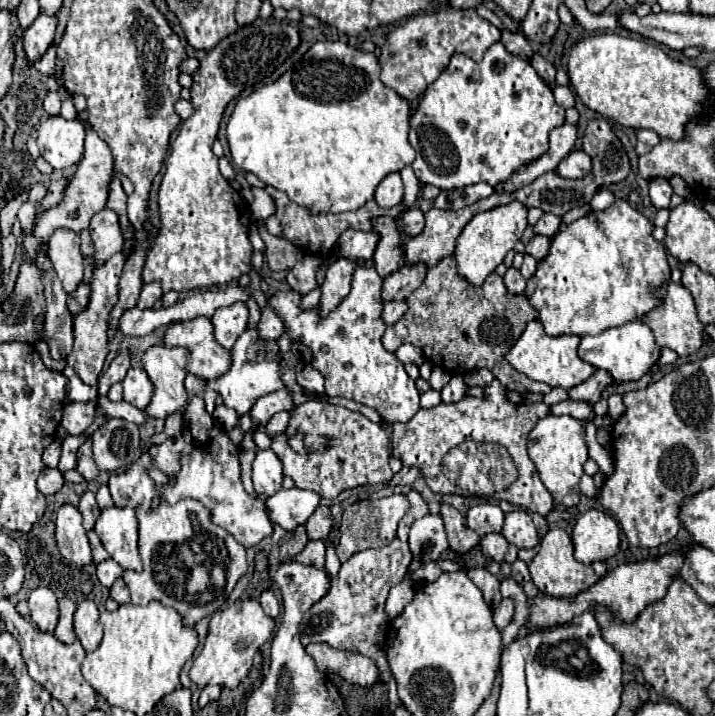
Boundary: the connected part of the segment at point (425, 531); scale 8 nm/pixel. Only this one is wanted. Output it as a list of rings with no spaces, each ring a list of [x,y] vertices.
[[[427,514],[413,522],[409,532],[409,550],[415,562],[437,560],[447,548],[447,536],[441,516]]]

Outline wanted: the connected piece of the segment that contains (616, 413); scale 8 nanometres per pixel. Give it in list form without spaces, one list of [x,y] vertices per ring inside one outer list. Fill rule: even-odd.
[[[611,394],[609,396],[609,416],[613,418],[613,420],[619,420],[623,414],[625,414],[625,404],[623,404],[623,394]]]

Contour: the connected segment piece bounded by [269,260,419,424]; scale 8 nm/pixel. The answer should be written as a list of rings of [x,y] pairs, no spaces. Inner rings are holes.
[[[371,260],[353,262],[355,272],[351,292],[327,318],[321,320],[317,308],[309,312],[299,310],[297,304],[301,296],[293,290],[277,292],[269,298],[269,306],[289,326],[291,342],[303,342],[313,350],[315,358],[311,360],[311,366],[325,376],[325,394],[349,398],[375,408],[389,424],[407,422],[419,410],[419,392],[395,354],[381,346],[381,336],[387,328],[381,320],[383,304],[379,302],[383,278],[377,274]]]

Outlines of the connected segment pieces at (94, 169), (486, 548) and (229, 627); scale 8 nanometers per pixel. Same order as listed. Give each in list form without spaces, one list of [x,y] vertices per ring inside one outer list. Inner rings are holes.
[[[79,120],[87,132],[85,136],[85,154],[79,162],[79,168],[77,172],[73,174],[71,178],[71,186],[67,186],[67,194],[65,194],[65,200],[63,204],[59,204],[57,208],[51,208],[43,214],[37,216],[35,220],[35,226],[33,230],[23,236],[23,244],[27,248],[27,254],[31,258],[35,258],[39,246],[43,246],[43,250],[47,250],[47,238],[51,236],[51,230],[57,230],[57,228],[69,228],[69,230],[75,230],[75,232],[81,232],[83,228],[89,226],[89,218],[99,212],[105,202],[107,202],[107,188],[109,188],[109,180],[111,180],[111,174],[113,174],[113,156],[111,156],[111,150],[109,146],[97,136],[97,132],[89,126],[89,122],[83,122]]]
[[[487,534],[481,538],[481,552],[495,562],[515,562],[517,548],[511,546],[501,534]]]
[[[237,600],[233,606],[225,610],[217,610],[211,616],[205,646],[201,654],[193,660],[189,672],[191,680],[199,688],[205,688],[209,684],[235,688],[247,676],[255,652],[267,642],[267,638],[273,634],[273,628],[275,628],[273,620],[263,612],[257,600]]]

